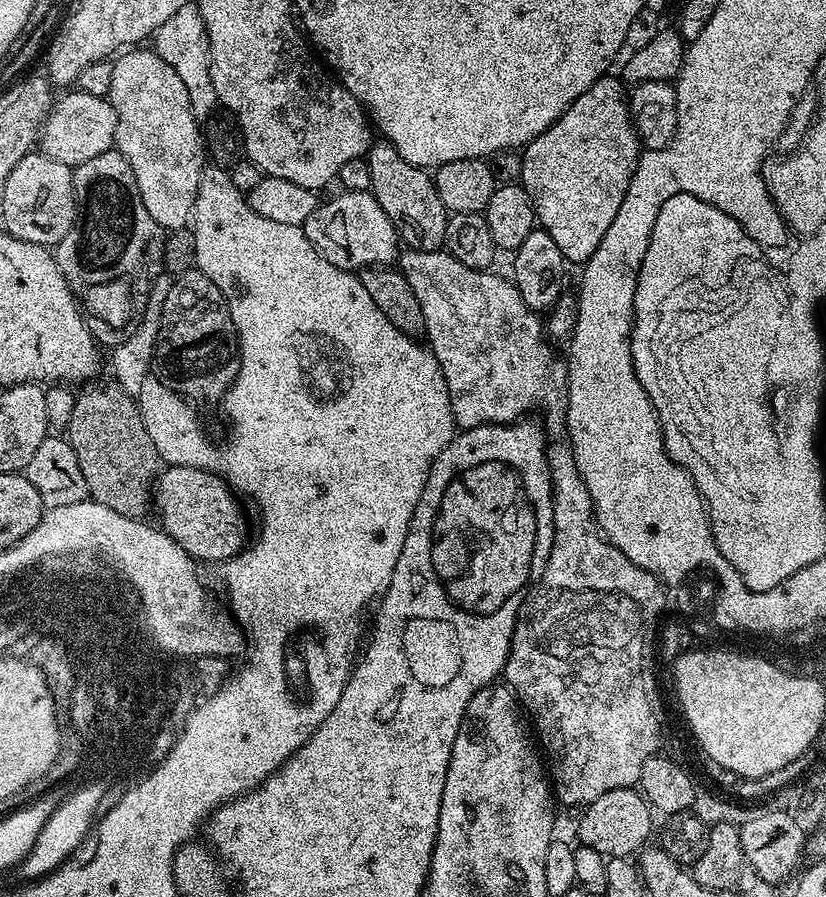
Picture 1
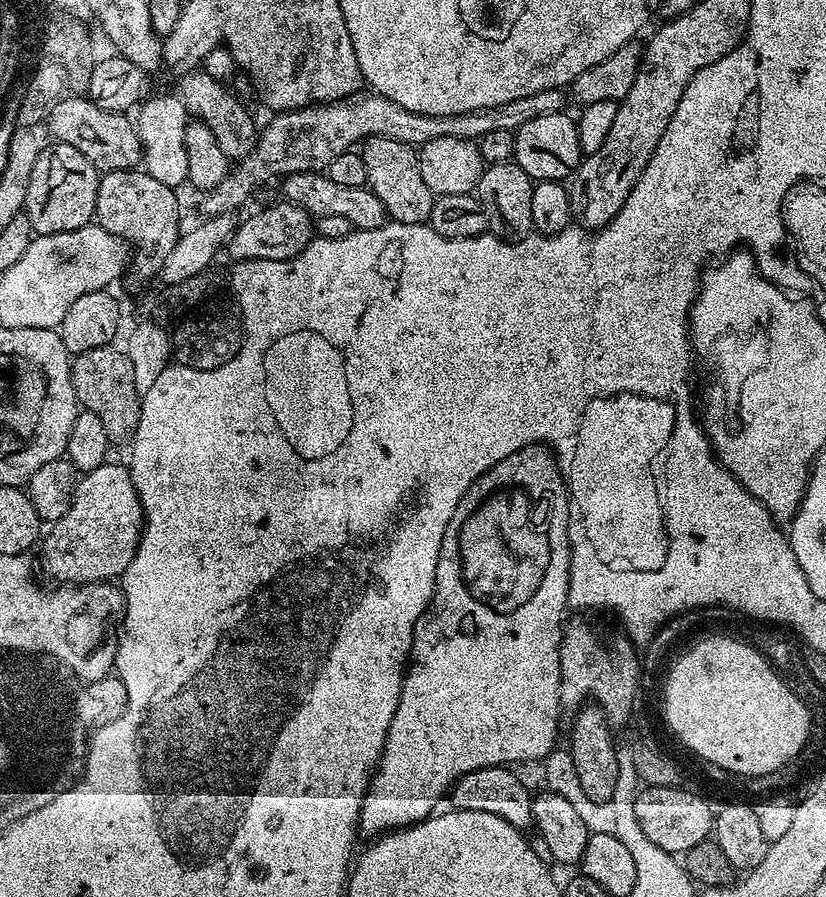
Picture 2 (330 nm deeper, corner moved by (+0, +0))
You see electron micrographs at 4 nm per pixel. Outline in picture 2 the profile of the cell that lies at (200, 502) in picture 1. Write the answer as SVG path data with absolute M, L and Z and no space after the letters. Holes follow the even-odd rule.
M105 462L77 479L70 510L47 529L38 564L64 586L112 582L124 575L144 531L144 507L123 463Z

